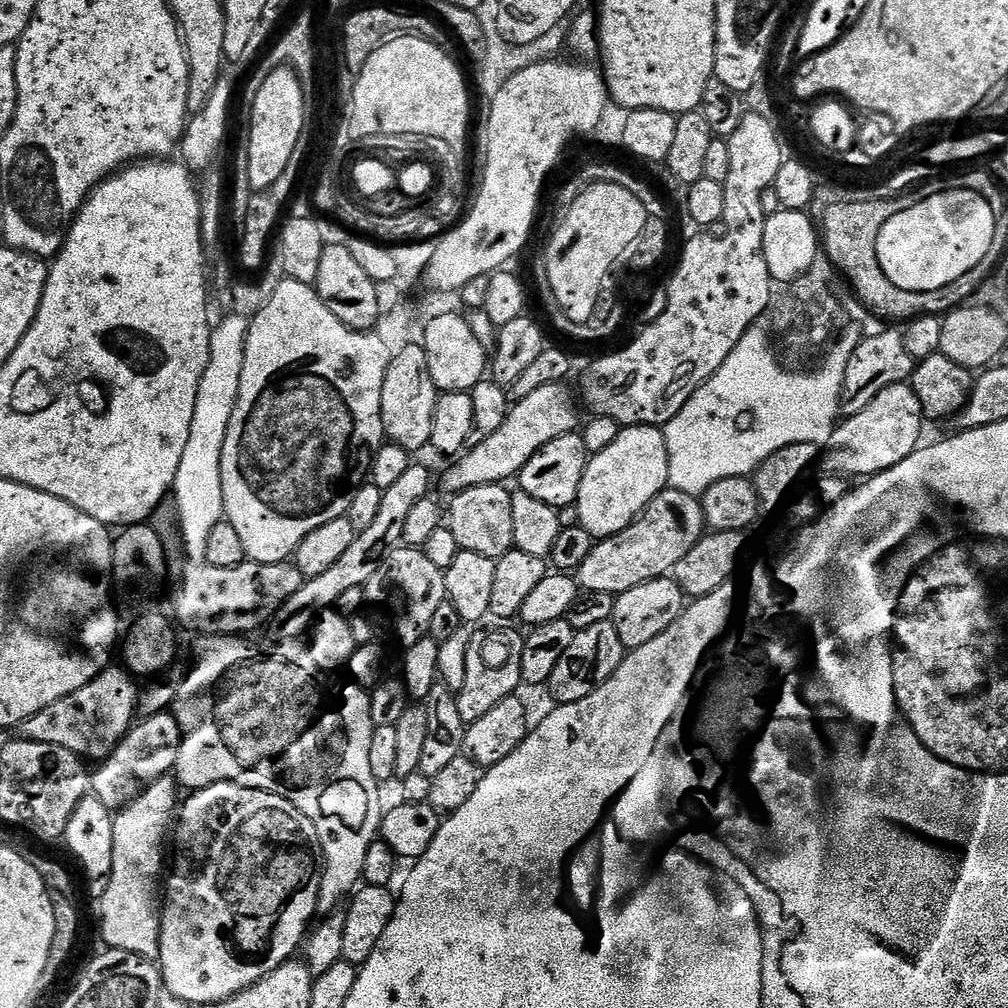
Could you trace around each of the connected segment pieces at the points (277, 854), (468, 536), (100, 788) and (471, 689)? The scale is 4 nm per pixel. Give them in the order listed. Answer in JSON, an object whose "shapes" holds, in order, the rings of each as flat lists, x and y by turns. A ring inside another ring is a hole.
{"shapes":[[[222,782,221,784,211,784,209,788,195,789,189,796,192,797,185,804,183,801,179,805,178,819,174,824,176,861,173,864,171,861,170,875,167,877,166,887,162,892,162,907,159,909,160,955,158,967,163,991,169,992,176,998,184,999,186,1003,193,1006,199,1006,199,1004,219,1006,222,1001,230,999,231,996,237,996,239,992,244,992,250,986,254,986,259,980,281,968,283,964,289,963,295,957,292,955,295,952,297,955,298,949,305,943,306,933,313,923,312,916,317,915,316,903,320,897,320,874,322,871,321,865,318,863,320,839,318,830,314,830,314,822,310,822,310,818,306,818,306,814,302,814,302,810,298,810,289,800,278,794]],[[503,483,483,484,467,488,451,497,452,505,446,508,446,527,452,531,458,546,465,552,482,554,499,560,514,547,514,520,510,514,512,492]],[[171,711,145,716,133,723,120,745,104,760,95,765,90,776,91,795,98,797,102,806,119,810,138,798,156,780,165,779,175,769,180,749,180,727]],[[496,626,500,628,484,628,481,632,473,631,466,648,466,678,460,692,456,693,458,714,462,714,465,726,478,722,482,714,494,710,498,702,513,695,521,684,522,650,524,636,516,633,512,626]]]}

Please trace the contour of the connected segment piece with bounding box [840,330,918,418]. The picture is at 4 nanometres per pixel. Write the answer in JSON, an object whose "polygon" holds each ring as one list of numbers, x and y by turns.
{"polygon":[[903,331,865,335,856,343,855,350,850,354,850,362,846,362,846,374,840,395,840,416,847,418,858,410,864,410,886,386,911,381,917,363,918,361,906,351]]}

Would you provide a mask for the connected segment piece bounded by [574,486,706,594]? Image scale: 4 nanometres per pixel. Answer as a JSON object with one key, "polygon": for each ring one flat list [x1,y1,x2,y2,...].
{"polygon":[[671,486,663,488,626,530,593,543,585,560,575,569,575,579,586,592,625,592,630,586,671,573,678,558,682,558,705,532,699,499]]}

